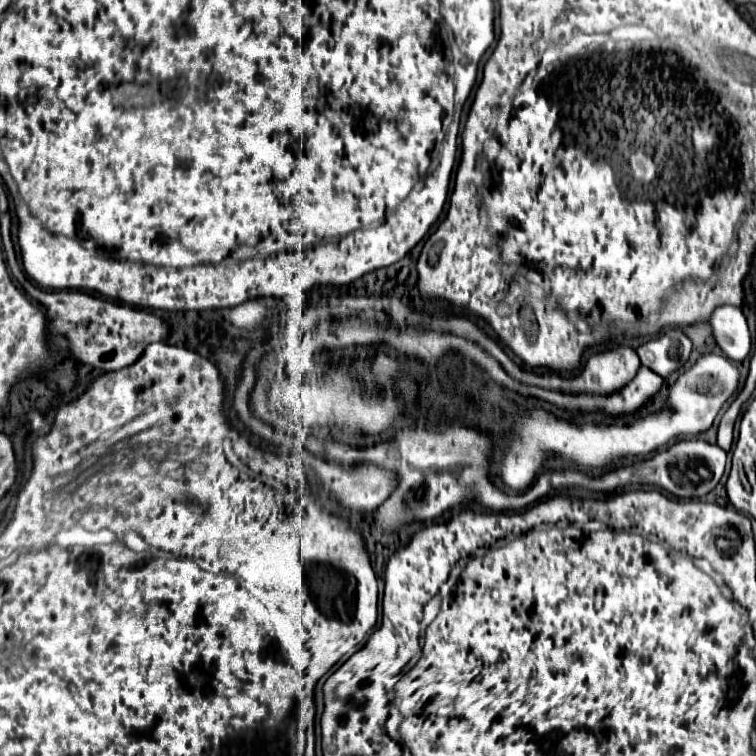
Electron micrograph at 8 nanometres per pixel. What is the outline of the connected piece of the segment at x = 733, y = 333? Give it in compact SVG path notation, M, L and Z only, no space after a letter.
M723 305L711 315L711 327L717 345L733 361L743 361L751 351L751 333L741 309Z

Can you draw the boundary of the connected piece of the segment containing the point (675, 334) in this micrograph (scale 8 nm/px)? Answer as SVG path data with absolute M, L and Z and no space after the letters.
M669 329L663 337L651 339L637 349L637 355L645 367L661 377L669 377L679 371L691 355L691 341L681 329Z

